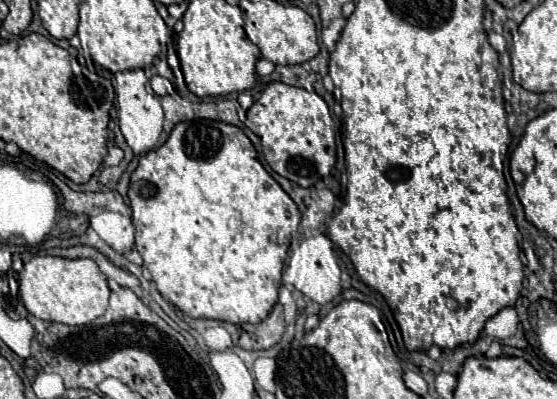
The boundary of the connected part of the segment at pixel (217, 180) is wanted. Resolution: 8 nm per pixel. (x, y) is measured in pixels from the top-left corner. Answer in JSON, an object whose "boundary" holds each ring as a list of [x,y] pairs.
{"boundary":[[[215,120],[179,122],[163,146],[141,156],[137,170],[131,174],[129,202],[133,210],[133,224],[135,224],[135,248],[141,252],[143,266],[149,270],[151,280],[157,284],[163,298],[173,302],[181,312],[185,312],[191,318],[215,318],[215,320],[225,320],[231,324],[245,324],[245,322],[257,324],[259,320],[267,318],[271,308],[277,304],[283,262],[287,258],[291,237],[300,224],[301,212],[297,204],[287,196],[287,192],[275,182],[275,178],[263,168],[251,140],[243,134],[241,128],[225,124],[225,122],[215,122]]]}

